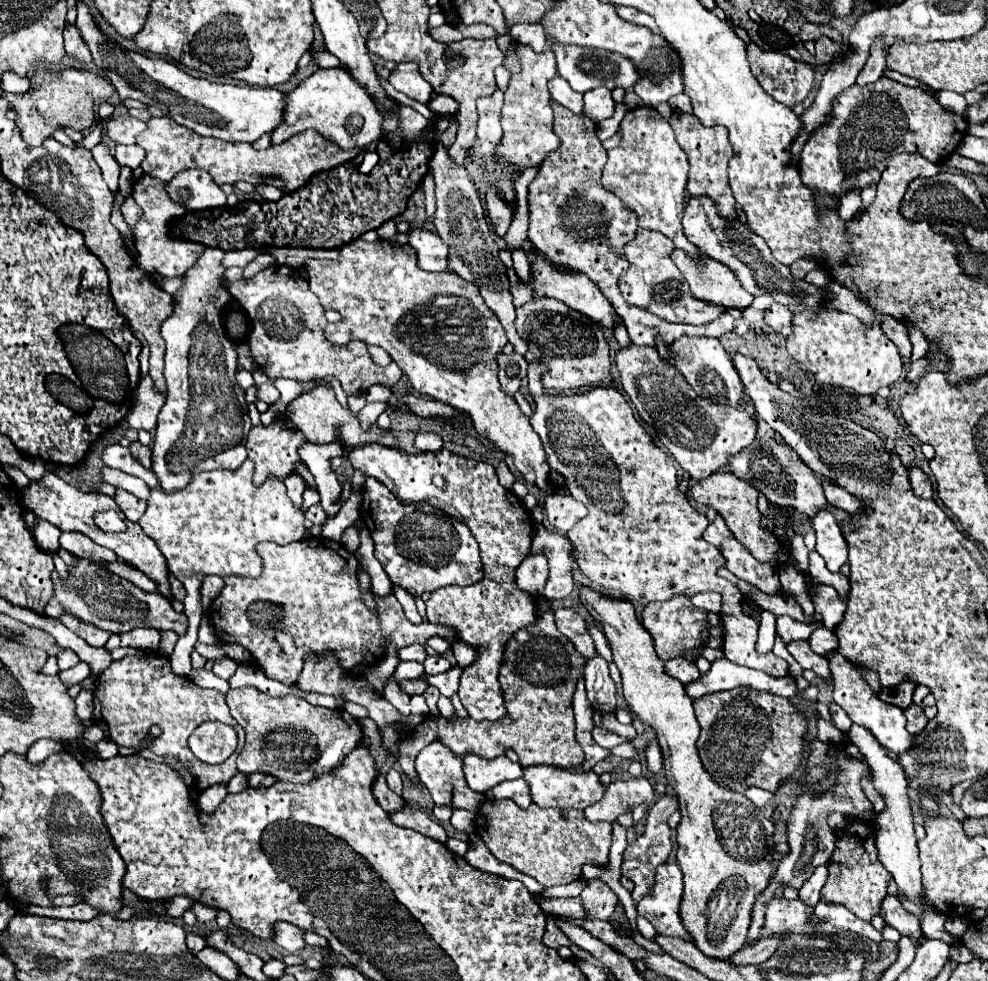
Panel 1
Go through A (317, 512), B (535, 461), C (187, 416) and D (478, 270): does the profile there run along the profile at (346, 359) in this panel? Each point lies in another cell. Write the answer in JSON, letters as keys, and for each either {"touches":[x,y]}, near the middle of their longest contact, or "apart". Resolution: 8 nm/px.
{"A":"apart","B":{"touches":[341,344]},"C":{"touches":[230,292]},"D":"apart"}

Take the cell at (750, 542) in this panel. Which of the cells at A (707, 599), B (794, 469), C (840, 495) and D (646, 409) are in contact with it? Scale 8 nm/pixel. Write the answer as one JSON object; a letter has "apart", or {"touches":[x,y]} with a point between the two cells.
{"A":"apart","B":{"touches":[743,479]},"C":"apart","D":{"touches":[710,475]}}

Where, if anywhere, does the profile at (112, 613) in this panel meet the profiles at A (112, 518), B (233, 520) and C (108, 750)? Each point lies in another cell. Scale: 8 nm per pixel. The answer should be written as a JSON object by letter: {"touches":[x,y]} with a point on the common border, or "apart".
{"A":{"touches":[163,595]},"B":{"touches":[187,623]},"C":"apart"}

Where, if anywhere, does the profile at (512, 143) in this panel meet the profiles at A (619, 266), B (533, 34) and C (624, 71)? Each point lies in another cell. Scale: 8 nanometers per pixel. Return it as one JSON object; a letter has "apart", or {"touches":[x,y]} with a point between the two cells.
{"A":{"touches":[554,134]},"B":{"touches":[532,48]},"C":{"touches":[554,58]}}

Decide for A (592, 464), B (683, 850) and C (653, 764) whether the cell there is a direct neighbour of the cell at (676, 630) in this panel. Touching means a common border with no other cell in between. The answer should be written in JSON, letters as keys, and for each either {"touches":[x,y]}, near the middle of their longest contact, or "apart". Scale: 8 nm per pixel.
{"A":{"touches":[668,599]},"B":{"touches":[652,642]},"C":"apart"}

